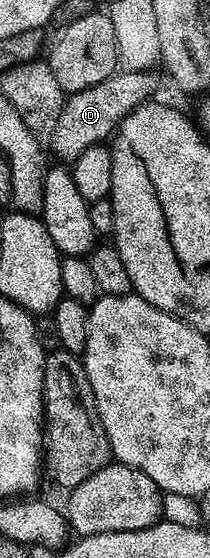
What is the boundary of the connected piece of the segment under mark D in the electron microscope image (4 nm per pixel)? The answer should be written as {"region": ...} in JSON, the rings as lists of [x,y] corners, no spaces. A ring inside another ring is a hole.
{"region":[[[118,70],[101,83],[94,84],[93,87],[70,94],[64,100],[55,126],[49,134],[50,156],[54,160],[56,157],[59,160],[56,162],[59,163],[74,163],[77,155],[81,155],[81,151],[106,142],[128,113],[155,95],[154,92],[159,87],[159,79],[156,75],[157,73],[152,70],[145,72]]]}

